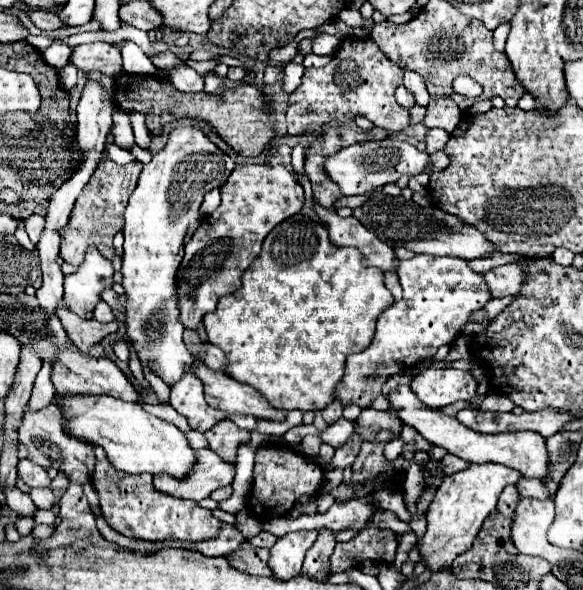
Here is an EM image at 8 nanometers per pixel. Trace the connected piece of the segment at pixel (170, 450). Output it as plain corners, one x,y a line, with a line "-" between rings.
80,394
62,396
56,404
62,412
64,432
102,446
112,466
126,474
168,472
176,478
182,478
196,462
194,450
188,446
186,436
174,424
146,412
138,402
124,402
112,396

